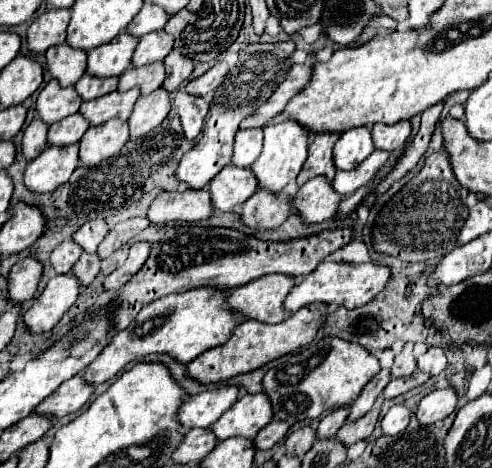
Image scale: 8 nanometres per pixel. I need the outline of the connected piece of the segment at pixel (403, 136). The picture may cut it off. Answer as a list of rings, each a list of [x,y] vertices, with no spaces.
[[[399,121],[399,125],[373,125],[371,135],[375,149],[395,151],[411,135],[411,121]]]

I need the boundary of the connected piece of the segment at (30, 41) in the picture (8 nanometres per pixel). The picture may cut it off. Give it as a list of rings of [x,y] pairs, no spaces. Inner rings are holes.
[[[49,9],[37,17],[27,29],[27,47],[31,53],[45,53],[51,45],[65,41],[65,29],[69,23],[69,9]]]

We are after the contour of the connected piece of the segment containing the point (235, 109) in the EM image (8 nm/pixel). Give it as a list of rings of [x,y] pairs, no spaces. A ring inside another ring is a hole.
[[[281,41],[281,43],[247,43],[243,51],[239,51],[239,61],[235,67],[231,67],[231,73],[223,79],[223,85],[215,89],[211,105],[209,105],[209,119],[205,123],[205,131],[201,133],[201,139],[195,143],[191,151],[187,151],[177,167],[177,179],[189,183],[193,189],[205,187],[225,165],[231,163],[231,145],[235,139],[235,133],[239,131],[239,125],[243,117],[249,117],[255,113],[267,97],[275,91],[275,85],[287,77],[291,69],[291,55],[295,51],[293,41]]]

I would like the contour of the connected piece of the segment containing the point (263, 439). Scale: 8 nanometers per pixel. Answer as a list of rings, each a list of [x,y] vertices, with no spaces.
[[[271,421],[269,425],[265,425],[259,435],[253,439],[255,441],[255,447],[257,449],[271,449],[273,445],[277,445],[289,431],[289,425],[287,421]]]

